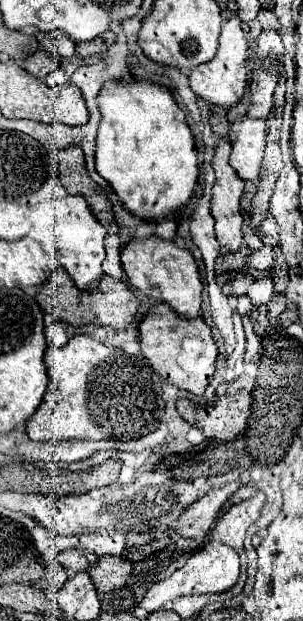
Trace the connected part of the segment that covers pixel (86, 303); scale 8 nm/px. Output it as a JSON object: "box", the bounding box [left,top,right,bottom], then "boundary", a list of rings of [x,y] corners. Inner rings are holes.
{"box":[36,267,138,331],"boundary":[[[60,267],[52,273],[52,277],[44,285],[38,287],[36,301],[46,313],[50,313],[52,317],[56,317],[62,323],[68,323],[68,325],[74,325],[74,327],[90,325],[90,323],[112,325],[118,331],[124,331],[132,323],[132,319],[138,311],[138,299],[134,297],[132,289],[120,279],[112,279],[112,285],[110,285],[110,279],[108,281],[102,279],[102,283],[108,283],[108,285],[100,285],[99,289],[98,282],[96,291],[80,291],[80,289],[76,289],[76,285],[68,277],[68,273]]]}

